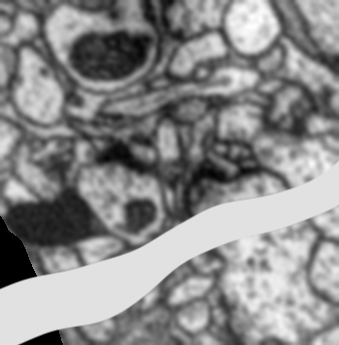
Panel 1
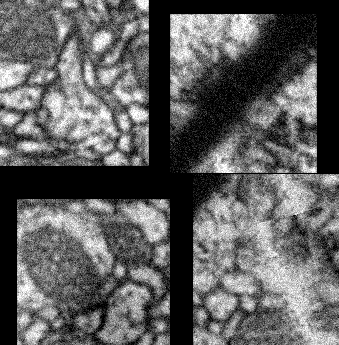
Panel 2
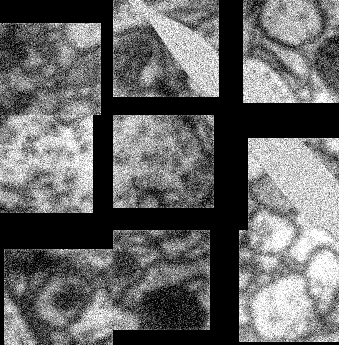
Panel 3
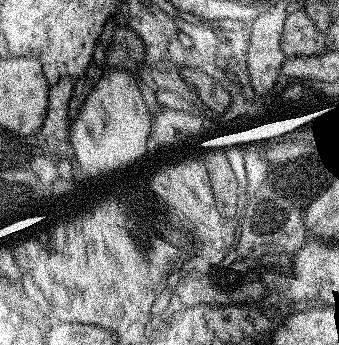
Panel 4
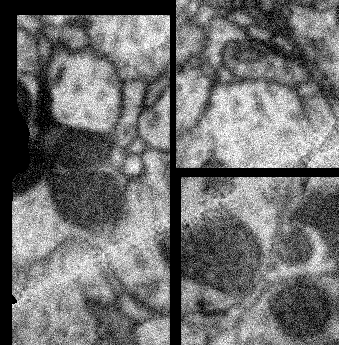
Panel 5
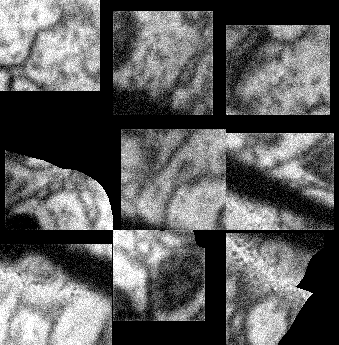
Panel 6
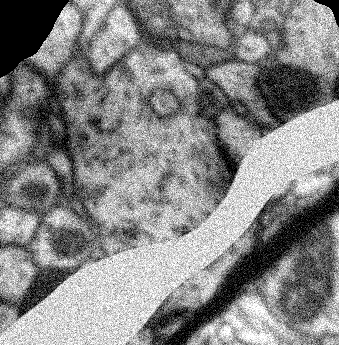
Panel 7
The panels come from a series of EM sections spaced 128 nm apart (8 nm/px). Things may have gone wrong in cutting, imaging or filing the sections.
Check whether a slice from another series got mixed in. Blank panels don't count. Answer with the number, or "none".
2

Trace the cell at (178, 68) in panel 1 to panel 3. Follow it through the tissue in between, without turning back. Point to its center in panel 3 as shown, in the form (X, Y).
(292, 59)

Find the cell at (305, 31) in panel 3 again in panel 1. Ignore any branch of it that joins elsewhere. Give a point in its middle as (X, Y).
(250, 23)

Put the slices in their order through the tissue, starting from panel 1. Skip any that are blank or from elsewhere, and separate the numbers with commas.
1, 6, 3, 7, 4, 5

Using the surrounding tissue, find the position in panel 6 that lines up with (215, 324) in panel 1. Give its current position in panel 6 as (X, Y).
(234, 59)

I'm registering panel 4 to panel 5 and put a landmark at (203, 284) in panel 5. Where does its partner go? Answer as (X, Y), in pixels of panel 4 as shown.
(113, 244)

